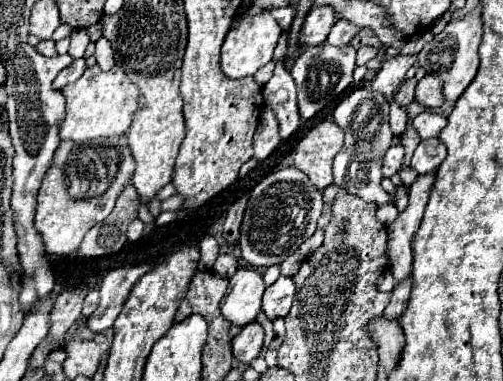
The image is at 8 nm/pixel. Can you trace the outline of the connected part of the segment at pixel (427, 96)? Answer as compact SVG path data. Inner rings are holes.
M426 75L416 87L416 101L426 109L436 109L444 103L442 81L436 75Z

